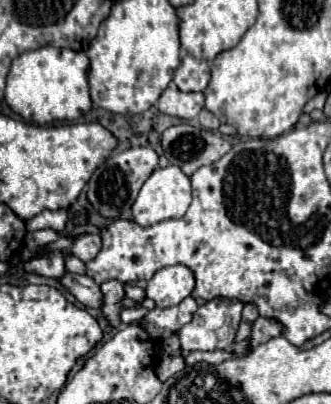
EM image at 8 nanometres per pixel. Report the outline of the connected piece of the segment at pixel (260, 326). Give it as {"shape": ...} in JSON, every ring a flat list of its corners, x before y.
{"shape":[[259,317,253,323,253,331,251,331,249,339,251,339,251,345,259,345,259,343,265,343,265,341,269,341,273,337,279,337,281,333,283,333,283,325,277,319]]}

